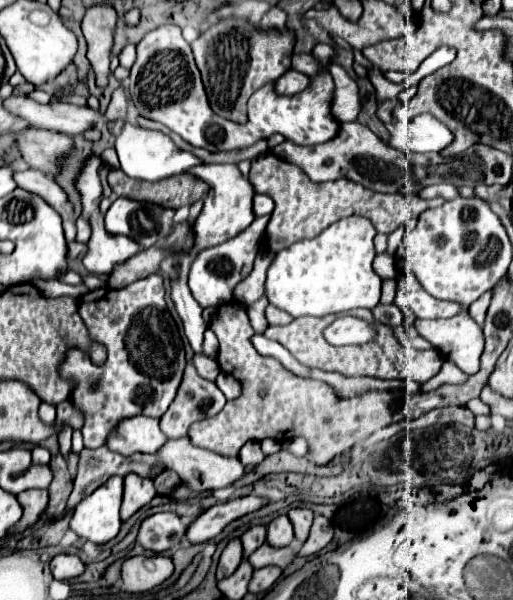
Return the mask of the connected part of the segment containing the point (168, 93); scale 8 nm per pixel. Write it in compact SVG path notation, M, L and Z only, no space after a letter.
M173 24L151 30L137 44L133 76L129 74L129 92L139 116L165 124L171 132L177 132L191 146L205 148L213 154L247 150L261 140L269 140L273 134L281 134L301 146L315 146L331 140L339 130L339 122L333 118L329 108L333 80L325 70L319 76L311 78L307 90L293 96L277 96L273 84L267 84L265 88L255 92L249 100L247 124L235 124L213 114L205 98L199 70L193 62L191 46L183 40L181 30Z

